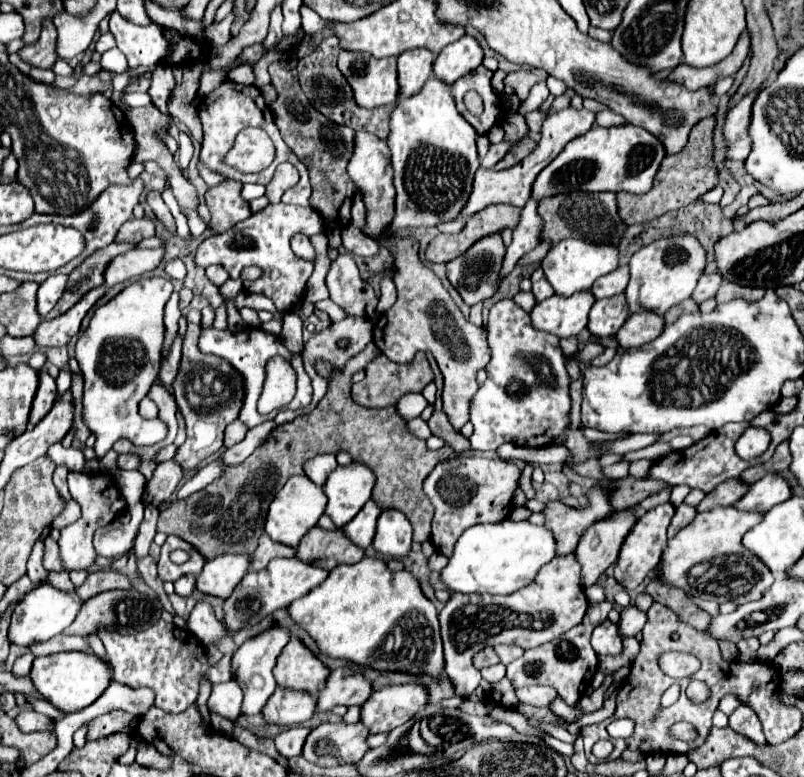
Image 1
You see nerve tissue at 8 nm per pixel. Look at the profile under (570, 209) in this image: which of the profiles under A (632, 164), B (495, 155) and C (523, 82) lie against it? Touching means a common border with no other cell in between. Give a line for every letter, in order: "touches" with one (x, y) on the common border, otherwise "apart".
A: touches (576, 192)
B: apart
C: apart

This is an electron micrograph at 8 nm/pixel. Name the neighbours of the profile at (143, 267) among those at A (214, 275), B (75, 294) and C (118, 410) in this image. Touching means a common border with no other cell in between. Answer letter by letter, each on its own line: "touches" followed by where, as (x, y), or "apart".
A: apart
B: touches (110, 261)
C: touches (139, 276)

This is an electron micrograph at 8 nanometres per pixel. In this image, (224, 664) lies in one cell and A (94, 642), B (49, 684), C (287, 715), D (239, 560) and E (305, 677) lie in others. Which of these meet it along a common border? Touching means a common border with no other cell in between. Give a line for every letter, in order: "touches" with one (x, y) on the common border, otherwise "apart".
A: touches (104, 648)
B: touches (110, 670)
C: apart
D: apart
E: apart

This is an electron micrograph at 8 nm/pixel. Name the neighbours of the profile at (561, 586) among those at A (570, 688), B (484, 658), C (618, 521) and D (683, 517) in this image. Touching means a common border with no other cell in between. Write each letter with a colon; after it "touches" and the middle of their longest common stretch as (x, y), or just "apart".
A: touches (561, 633)
B: touches (476, 654)
C: touches (579, 571)
D: apart

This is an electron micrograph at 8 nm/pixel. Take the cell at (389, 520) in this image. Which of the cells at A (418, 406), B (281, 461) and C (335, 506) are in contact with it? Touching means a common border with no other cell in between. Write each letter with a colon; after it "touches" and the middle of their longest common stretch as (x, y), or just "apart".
A: apart
B: touches (406, 517)
C: apart

